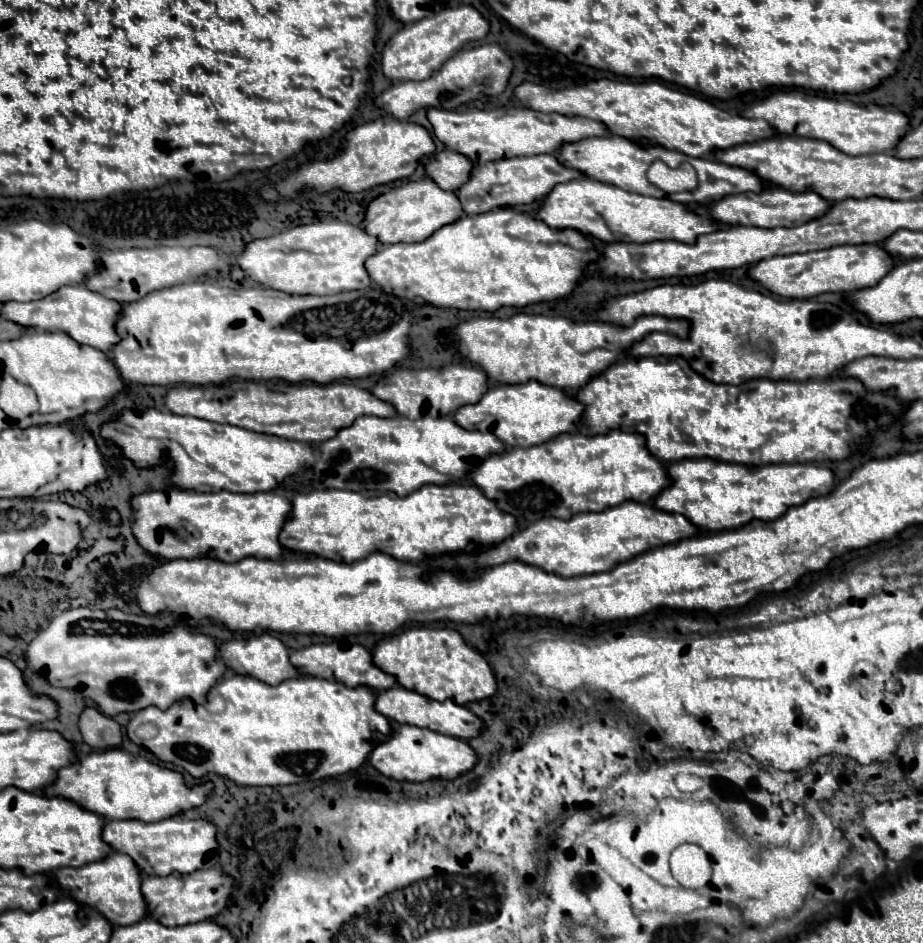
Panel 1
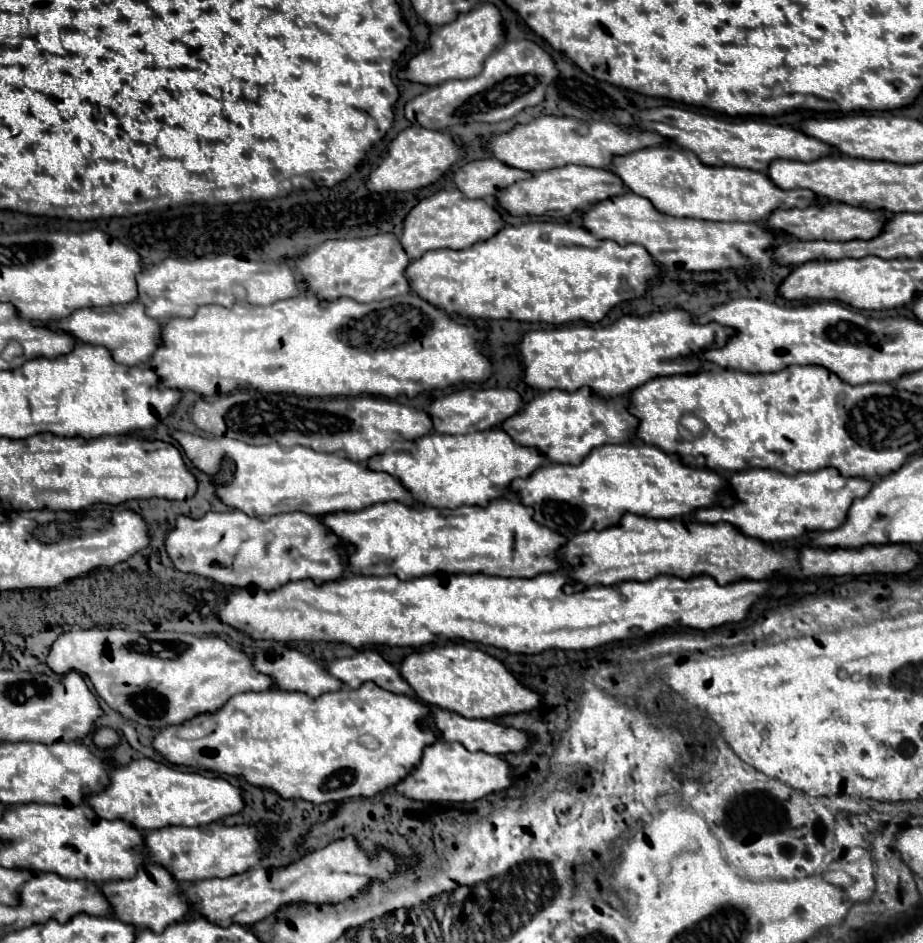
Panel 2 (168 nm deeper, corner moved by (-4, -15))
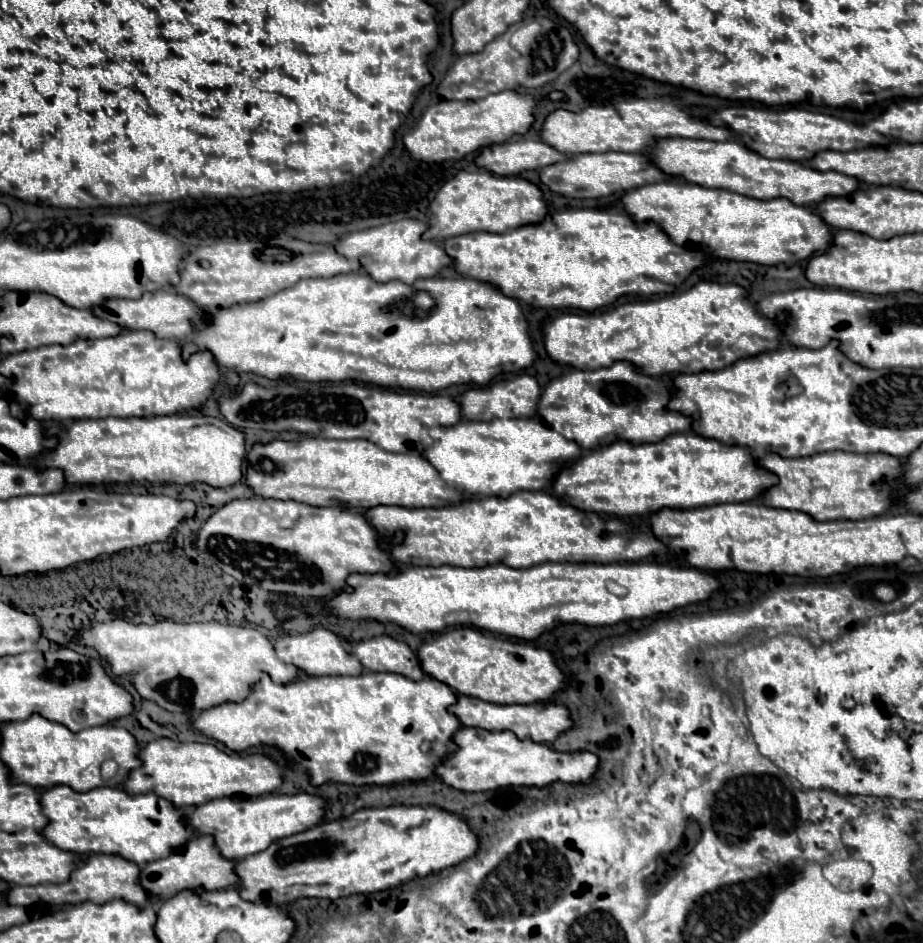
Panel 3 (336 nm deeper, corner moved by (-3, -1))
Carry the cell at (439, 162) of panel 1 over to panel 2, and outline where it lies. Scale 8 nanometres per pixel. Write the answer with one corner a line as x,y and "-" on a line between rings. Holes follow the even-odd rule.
479,159
455,169
453,183
467,199
485,199
527,177
531,173
507,167
497,159

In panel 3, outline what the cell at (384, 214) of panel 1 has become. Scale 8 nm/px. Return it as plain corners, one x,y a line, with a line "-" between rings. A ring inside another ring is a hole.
460,171
454,179
450,179
438,191
436,199
430,203
430,229
426,237
432,241
444,241
454,235
474,233
474,231
490,231
504,233
524,225
542,223
548,215
550,205
542,197
542,189
528,179
522,177
498,177
488,171

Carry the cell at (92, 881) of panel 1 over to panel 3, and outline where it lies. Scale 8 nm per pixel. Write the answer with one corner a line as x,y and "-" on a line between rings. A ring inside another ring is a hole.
198,835
188,843
188,851
172,853
170,857
152,861
142,869
142,885
154,899
162,899
162,897
168,899
182,889
202,889
202,887
208,891
226,889
238,885
238,881
240,877
236,873
236,861
226,859
220,853
212,835

